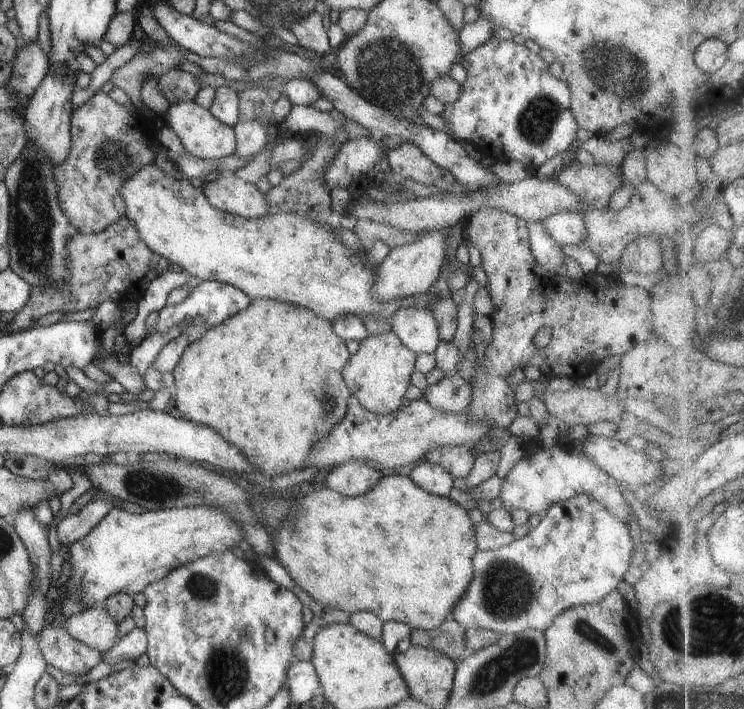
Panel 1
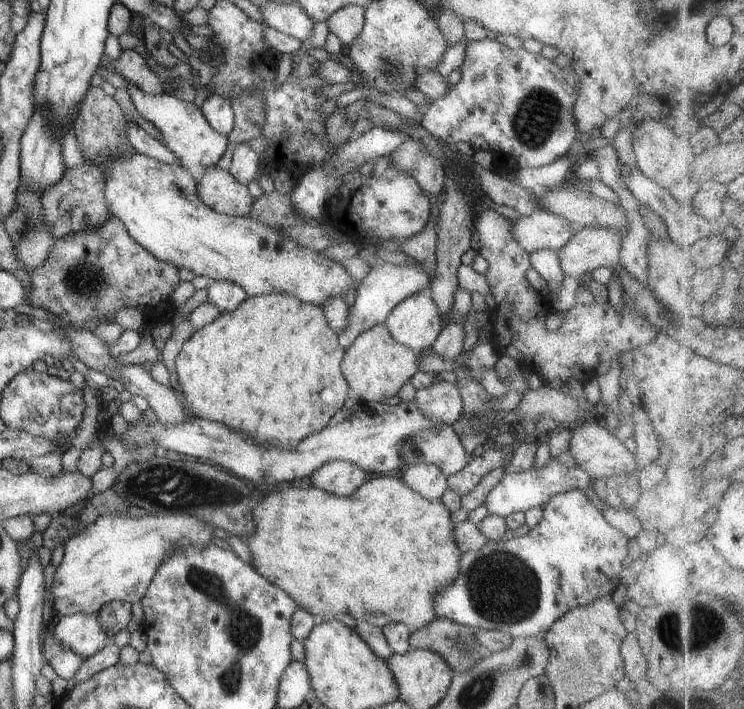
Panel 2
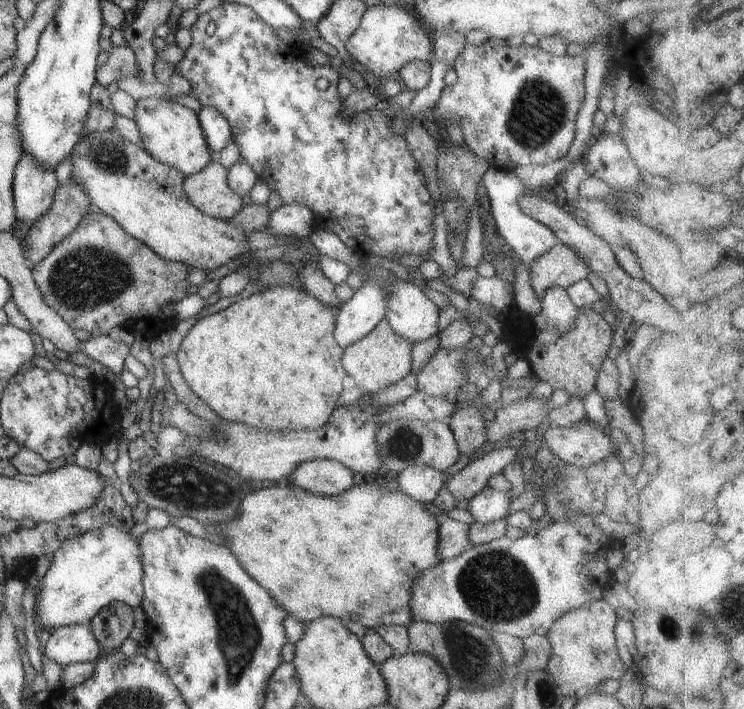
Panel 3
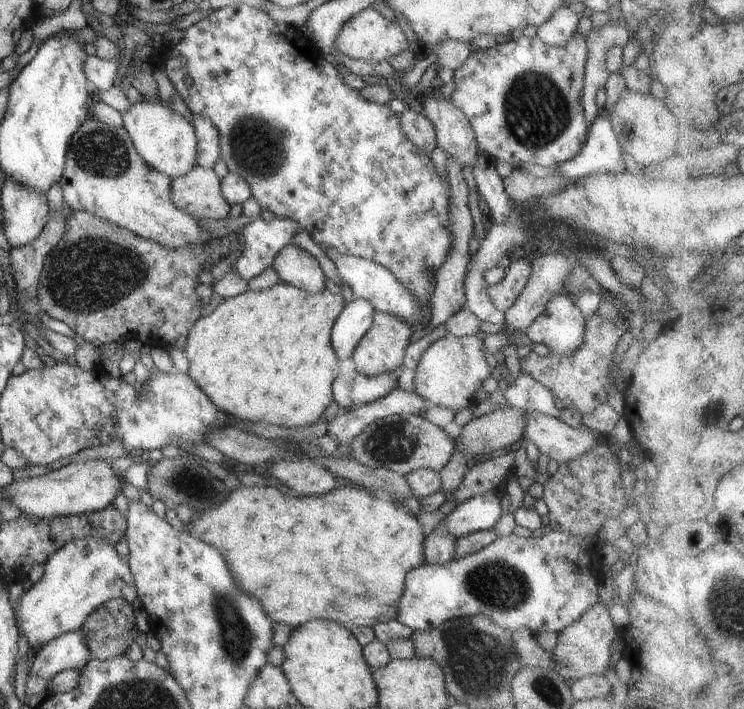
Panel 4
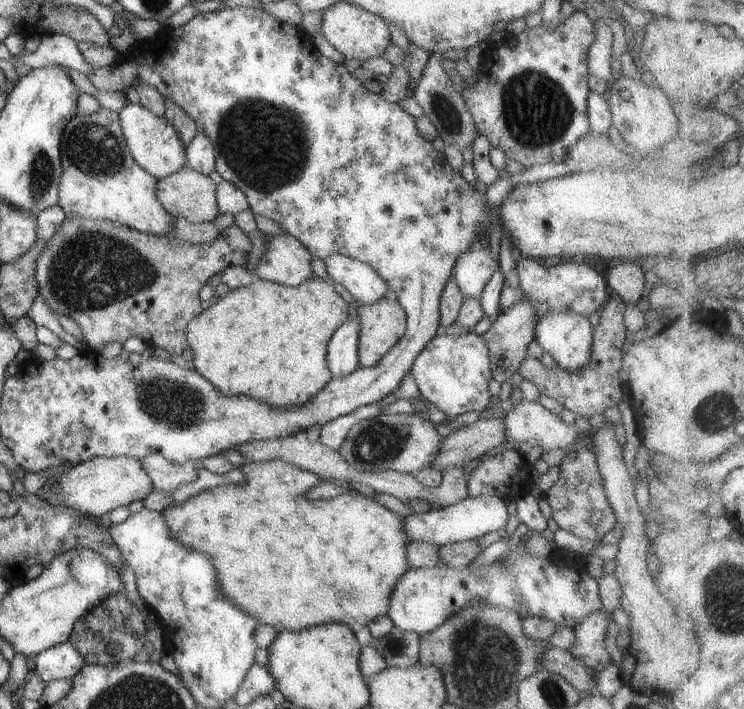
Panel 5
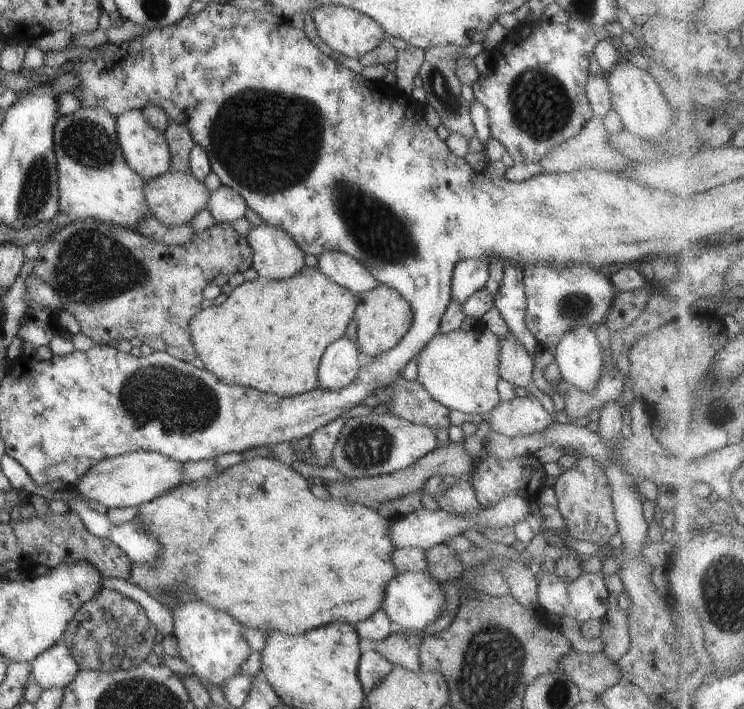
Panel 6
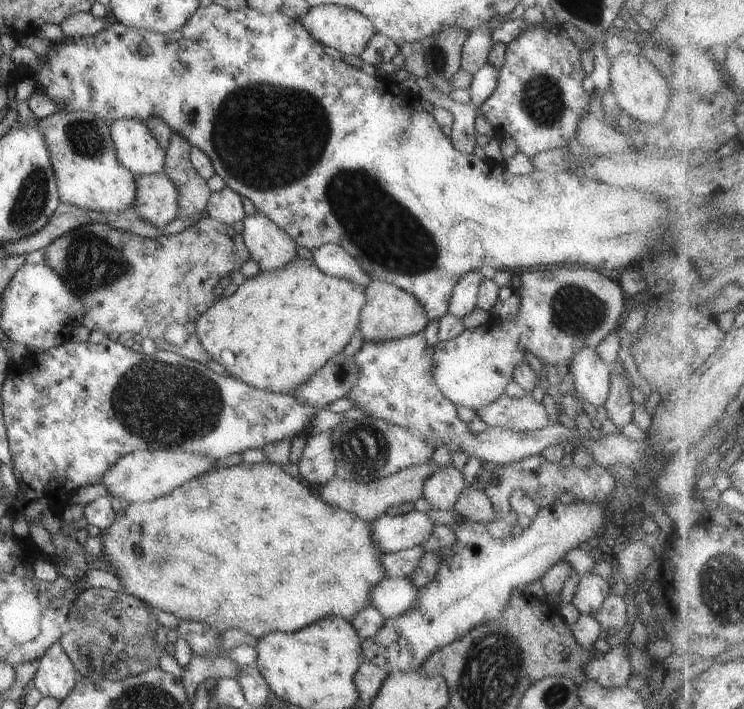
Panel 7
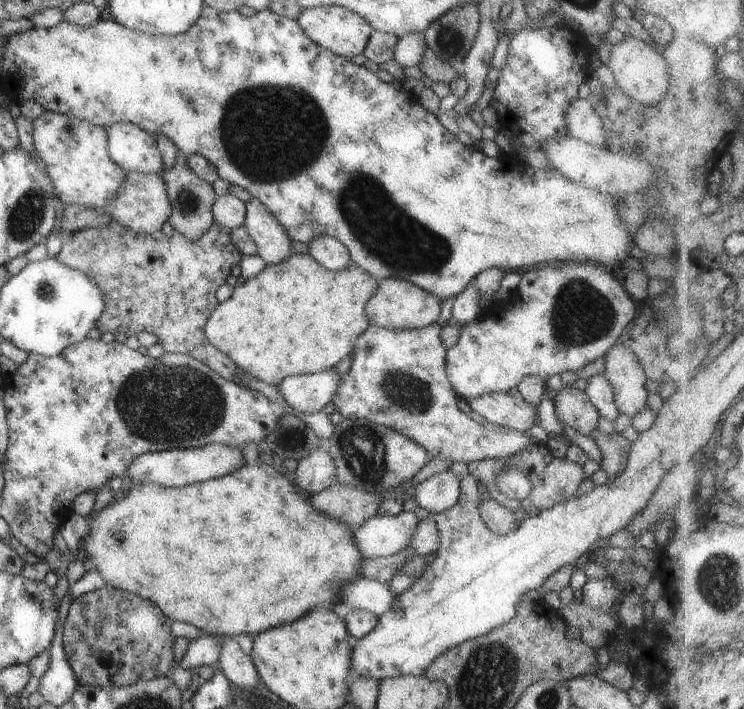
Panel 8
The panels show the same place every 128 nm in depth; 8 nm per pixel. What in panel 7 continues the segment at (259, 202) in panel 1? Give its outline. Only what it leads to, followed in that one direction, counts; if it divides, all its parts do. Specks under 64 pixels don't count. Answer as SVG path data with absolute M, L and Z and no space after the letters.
M163 173L134 176L134 185L136 188L134 201L132 202L131 208L127 209L135 210L135 214L145 222L160 230L169 224L172 219L176 218L178 211L178 192L175 185Z

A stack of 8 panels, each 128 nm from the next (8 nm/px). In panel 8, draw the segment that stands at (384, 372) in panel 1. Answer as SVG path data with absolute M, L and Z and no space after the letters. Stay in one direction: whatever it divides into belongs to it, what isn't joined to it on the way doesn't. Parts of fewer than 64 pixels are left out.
M382 278L364 306L368 324L391 330L418 329L435 323L440 300L425 289L398 278Z

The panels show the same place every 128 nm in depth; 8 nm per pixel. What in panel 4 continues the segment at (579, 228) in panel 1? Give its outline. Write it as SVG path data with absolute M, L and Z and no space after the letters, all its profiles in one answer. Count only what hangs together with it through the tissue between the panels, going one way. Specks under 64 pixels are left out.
M508 198L508 203L510 204L510 213L507 220L498 223L495 221L487 222L484 237L479 240L476 252L469 257L466 271L464 272L464 307L475 314L480 321L491 322L491 324L502 324L504 312L495 309L495 306L491 304L487 291L484 290L486 284L483 281L482 274L485 269L493 268L500 264L505 257L507 248L522 246L526 242L525 238L530 235L527 226L521 221L519 210L516 209L514 202L511 202Z

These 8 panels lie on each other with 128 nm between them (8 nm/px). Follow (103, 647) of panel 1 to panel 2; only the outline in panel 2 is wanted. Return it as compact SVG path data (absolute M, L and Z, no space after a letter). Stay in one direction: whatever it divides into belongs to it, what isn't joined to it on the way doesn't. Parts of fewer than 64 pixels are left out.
M93 613L57 617L49 632L64 647L86 659L111 641L97 622L97 617Z

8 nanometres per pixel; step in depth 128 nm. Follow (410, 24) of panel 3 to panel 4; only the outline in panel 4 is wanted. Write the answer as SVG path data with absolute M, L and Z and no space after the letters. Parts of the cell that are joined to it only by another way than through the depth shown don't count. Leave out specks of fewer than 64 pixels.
M367 6L351 15L351 18L348 18L343 26L340 26L339 32L336 32L333 39L332 46L341 54L352 59L379 62L380 60L389 60L401 49L407 49L408 41L395 19L391 22L391 20L385 19L377 13L372 6Z

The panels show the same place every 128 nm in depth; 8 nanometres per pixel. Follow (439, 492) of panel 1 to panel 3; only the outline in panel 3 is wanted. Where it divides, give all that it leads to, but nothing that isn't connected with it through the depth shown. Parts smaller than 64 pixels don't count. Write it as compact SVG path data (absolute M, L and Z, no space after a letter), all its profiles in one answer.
M413 465L397 473L395 487L420 503L430 502L441 488L441 473L425 465Z

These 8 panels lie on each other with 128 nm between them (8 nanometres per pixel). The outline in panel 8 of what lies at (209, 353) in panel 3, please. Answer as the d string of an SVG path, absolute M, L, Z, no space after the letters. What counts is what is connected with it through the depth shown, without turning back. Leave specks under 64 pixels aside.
M291 253L281 262L272 265L266 264L263 270L260 270L255 276L248 278L241 286L235 287L231 296L221 302L221 304L218 304L215 310L207 317L204 324L204 335L209 344L213 346L213 350L227 355L236 364L236 367L244 370L247 376L263 380L267 384L279 384L280 380L289 375L308 375L309 373L326 371L335 366L341 359L347 357L349 352L352 352L355 339L368 327L368 318L366 317L364 306L376 291L377 285L378 281L353 262L341 270L330 271L323 268L309 253Z

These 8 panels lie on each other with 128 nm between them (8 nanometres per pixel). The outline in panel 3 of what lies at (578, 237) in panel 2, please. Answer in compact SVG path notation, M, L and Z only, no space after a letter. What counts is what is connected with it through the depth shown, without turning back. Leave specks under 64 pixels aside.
M559 242L533 259L527 271L537 300L547 289L557 287L565 290L574 282L585 279L590 272L571 247Z

